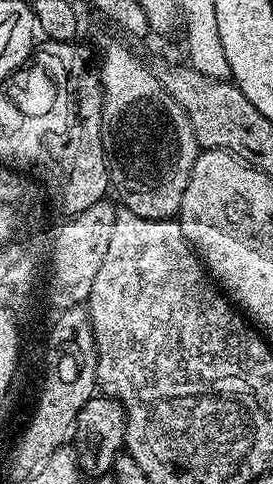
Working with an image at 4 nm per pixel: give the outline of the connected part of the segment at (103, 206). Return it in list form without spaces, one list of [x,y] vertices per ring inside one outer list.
[[[110,198],[98,199],[89,209],[80,215],[72,215],[59,227],[55,235],[55,244],[49,247],[49,269],[51,280],[47,283],[47,295],[55,306],[56,312],[68,311],[86,304],[93,289],[93,280],[101,265],[105,262],[105,253],[109,253],[109,241],[113,238],[117,207],[110,203]]]

